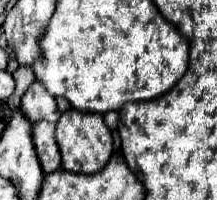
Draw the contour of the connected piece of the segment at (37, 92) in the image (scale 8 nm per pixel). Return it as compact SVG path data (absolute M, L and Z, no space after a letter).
M33 80L33 84L23 94L21 110L25 112L25 116L29 118L31 124L35 124L39 120L57 122L61 116L55 98L45 90L45 86L39 80Z

